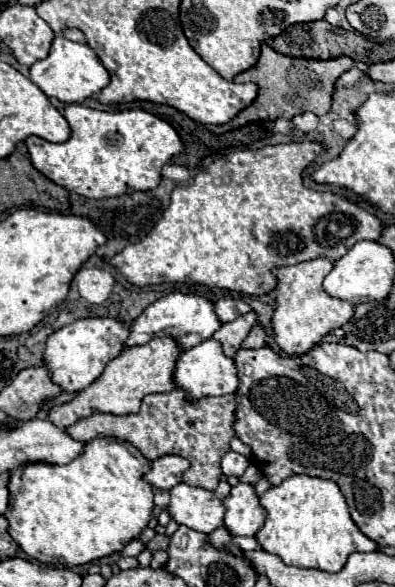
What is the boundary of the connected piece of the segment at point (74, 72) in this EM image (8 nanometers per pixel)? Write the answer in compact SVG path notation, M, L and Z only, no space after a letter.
M61 35L53 39L51 51L43 61L31 65L29 79L47 95L63 103L83 103L87 97L99 93L109 83L109 73L89 45L73 43Z

